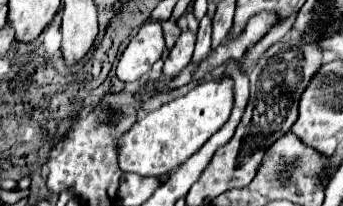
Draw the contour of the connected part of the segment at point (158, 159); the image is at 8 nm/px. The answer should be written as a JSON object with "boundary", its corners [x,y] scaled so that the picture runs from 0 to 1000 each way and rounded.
{"boundary":[[[668,383],[603,393],[592,413],[574,413],[574,422],[551,432],[545,461],[469,510],[446,549],[417,558],[388,607],[388,626],[347,684],[347,801],[353,801],[353,820],[364,840],[399,840],[399,850],[417,850],[417,859],[475,859],[475,850],[510,830],[574,723],[586,723],[586,704],[598,704],[598,684],[609,684],[609,665],[621,646],[633,646],[633,626],[644,626],[656,607],[656,587],[668,578],[673,529],[679,529],[679,413],[673,413]]]}

